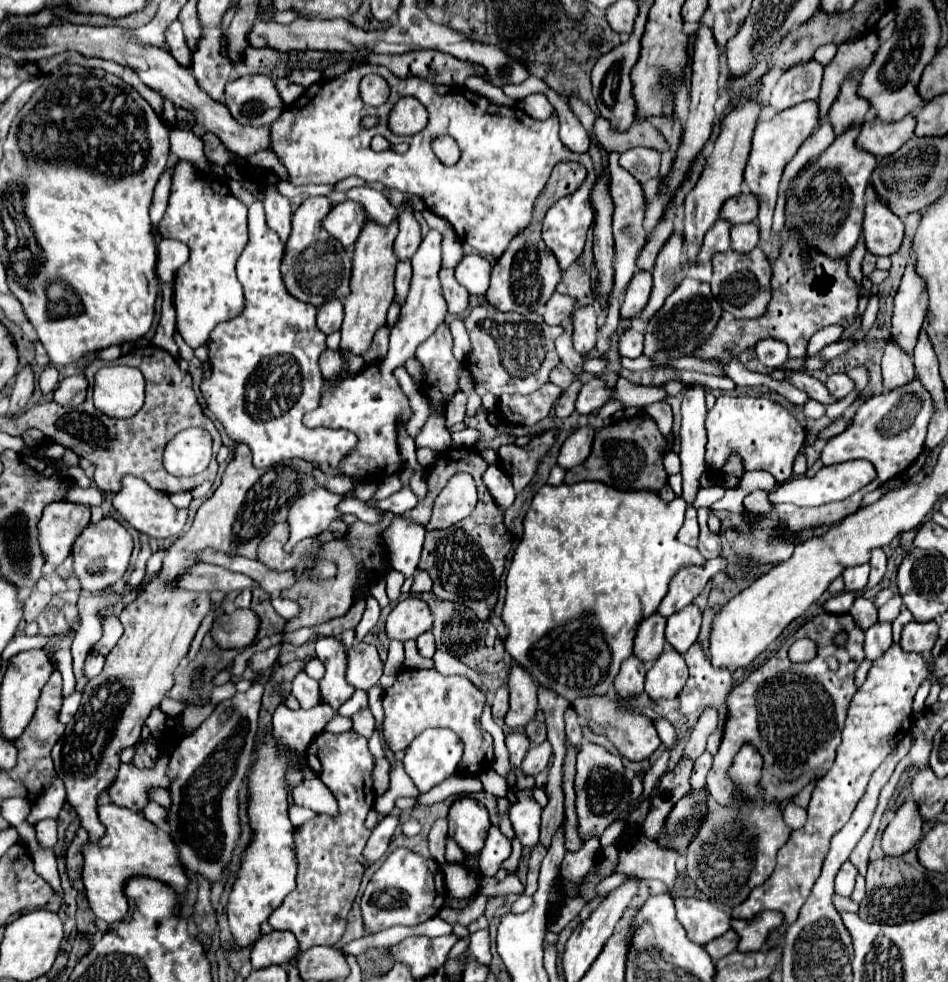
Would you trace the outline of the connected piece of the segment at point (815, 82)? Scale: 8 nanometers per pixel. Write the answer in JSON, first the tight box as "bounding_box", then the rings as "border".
{"bounding_box":[767,61,823,111],"border":[[[809,61],[809,65],[797,65],[785,71],[773,87],[767,107],[773,107],[773,111],[783,111],[803,101],[817,101],[821,77],[823,67],[817,61]]]}

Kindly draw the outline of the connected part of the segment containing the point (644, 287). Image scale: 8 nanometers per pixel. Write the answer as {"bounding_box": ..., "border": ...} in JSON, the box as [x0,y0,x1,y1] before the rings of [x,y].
{"bounding_box":[619,273,653,319],"border":[[[635,273],[627,285],[619,317],[631,319],[633,315],[637,315],[645,307],[645,301],[649,299],[649,293],[651,293],[651,287],[653,287],[653,279],[649,273]]]}

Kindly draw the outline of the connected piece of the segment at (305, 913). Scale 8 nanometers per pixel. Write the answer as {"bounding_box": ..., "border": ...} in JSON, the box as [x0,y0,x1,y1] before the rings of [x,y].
{"bounding_box":[269,733,373,949],"border":[[[321,733],[307,749],[307,763],[331,789],[339,803],[339,817],[315,815],[315,819],[295,829],[297,847],[297,889],[289,893],[281,907],[273,911],[269,923],[273,929],[287,929],[295,933],[301,949],[313,945],[337,945],[341,939],[347,913],[355,901],[361,877],[367,869],[363,849],[371,831],[363,825],[367,813],[373,809],[373,755],[369,753],[367,739],[359,733]]]}

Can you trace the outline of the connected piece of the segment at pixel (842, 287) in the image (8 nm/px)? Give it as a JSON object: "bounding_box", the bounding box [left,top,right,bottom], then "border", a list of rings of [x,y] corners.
{"bounding_box":[691,233,857,359],"border":[[[785,233],[783,249],[773,265],[771,281],[773,297],[759,319],[725,321],[723,317],[717,323],[715,333],[711,333],[699,349],[691,351],[691,357],[717,357],[719,353],[729,351],[729,345],[737,343],[737,337],[775,337],[789,345],[791,359],[805,359],[805,347],[819,329],[829,327],[835,321],[855,321],[857,317],[857,285],[847,275],[847,261],[833,261],[821,253],[813,253],[813,249],[807,249],[797,237]]]}

